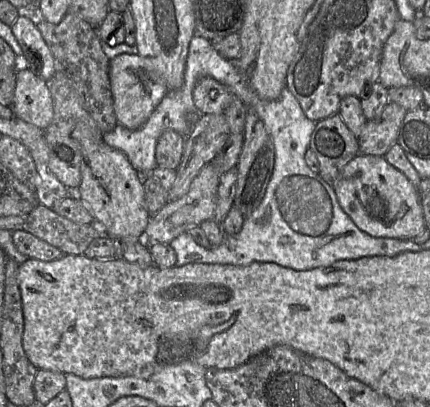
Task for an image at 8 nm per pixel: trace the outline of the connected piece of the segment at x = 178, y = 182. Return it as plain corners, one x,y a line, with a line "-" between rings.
224,114
199,116
191,133
185,139
181,163
176,179
168,190
168,202
186,194
193,179
220,151
230,134

